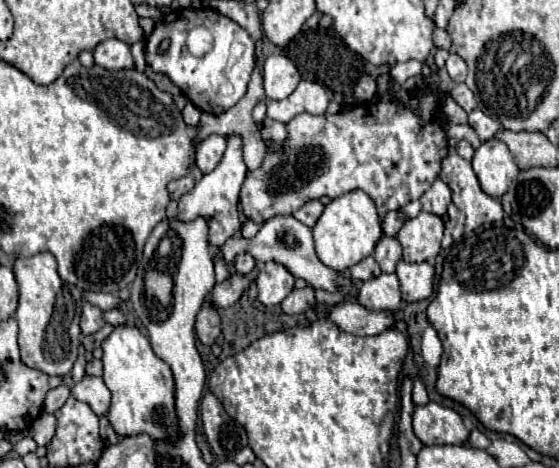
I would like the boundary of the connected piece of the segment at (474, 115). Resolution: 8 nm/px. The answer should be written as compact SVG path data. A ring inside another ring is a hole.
M473 110L469 114L469 124L475 128L475 132L477 132L477 136L479 136L481 142L487 142L487 140L495 138L495 134L499 130L503 130L503 126L497 120L493 120L491 116L483 114L481 110Z

